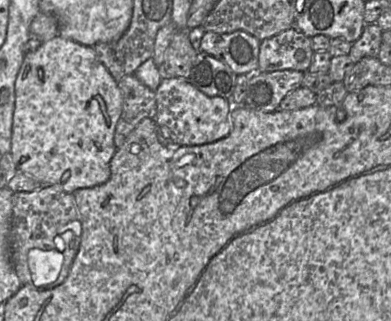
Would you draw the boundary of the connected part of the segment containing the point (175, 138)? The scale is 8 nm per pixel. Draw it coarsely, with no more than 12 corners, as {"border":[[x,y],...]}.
{"border":[[163,78],[154,117],[164,142],[202,145],[232,129],[231,102]]}

